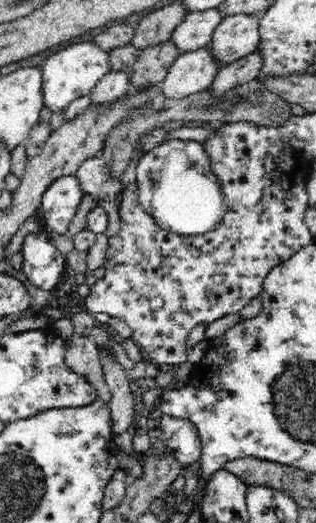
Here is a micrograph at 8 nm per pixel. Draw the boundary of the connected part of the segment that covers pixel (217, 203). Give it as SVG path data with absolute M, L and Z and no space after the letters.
M170 141L156 145L147 151L139 160L136 171L137 181L140 183L140 199L144 210L153 217L158 226L167 231L184 234L204 234L212 230L220 218L224 216L225 204L221 192L220 181L212 176L208 170L208 157L204 156L204 149L198 141Z

